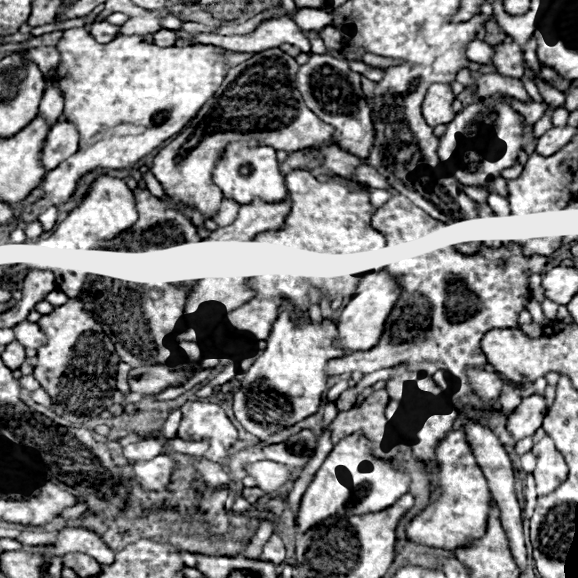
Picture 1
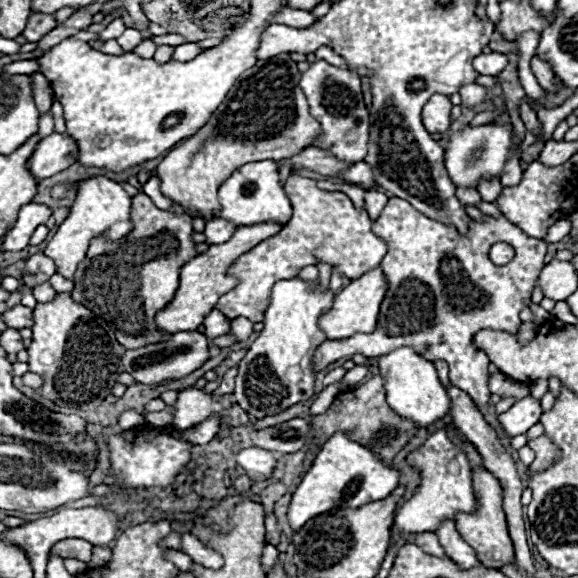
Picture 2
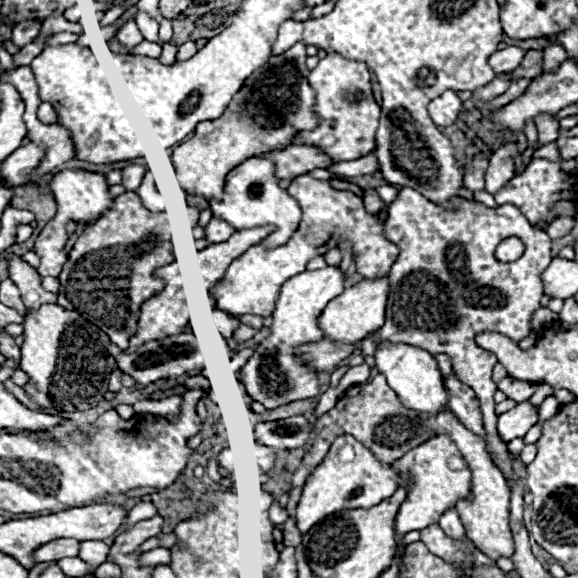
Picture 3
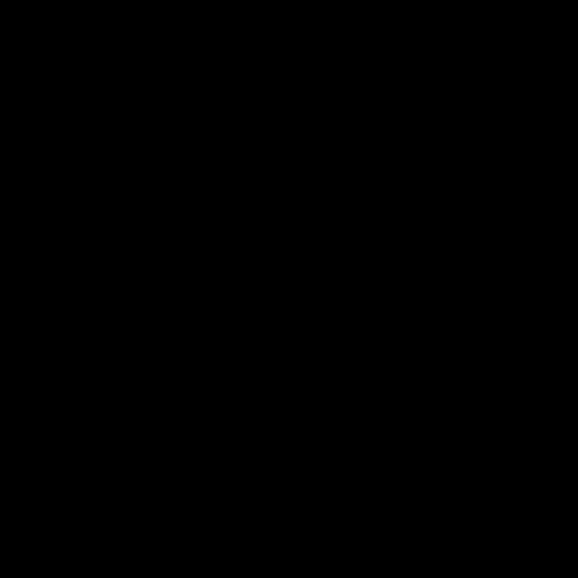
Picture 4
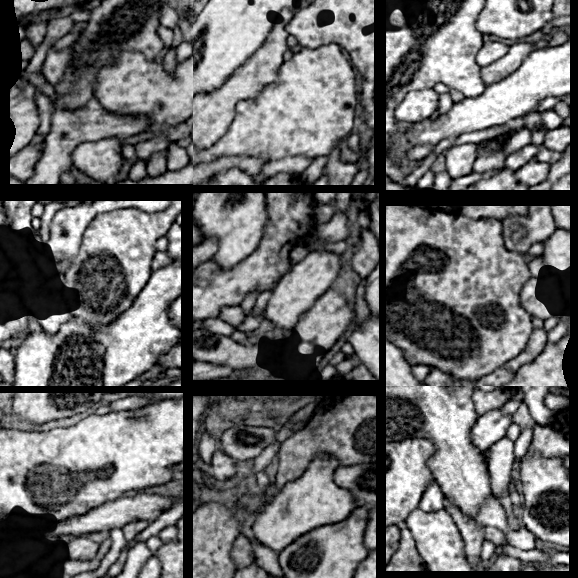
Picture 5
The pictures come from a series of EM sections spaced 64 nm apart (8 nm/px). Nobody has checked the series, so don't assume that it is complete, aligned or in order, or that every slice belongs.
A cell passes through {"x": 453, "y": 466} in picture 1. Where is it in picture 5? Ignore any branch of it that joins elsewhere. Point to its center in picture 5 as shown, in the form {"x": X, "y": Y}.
{"x": 399, "y": 472}

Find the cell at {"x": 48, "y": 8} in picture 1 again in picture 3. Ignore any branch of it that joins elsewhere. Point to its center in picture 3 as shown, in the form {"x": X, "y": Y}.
{"x": 24, "y": 34}

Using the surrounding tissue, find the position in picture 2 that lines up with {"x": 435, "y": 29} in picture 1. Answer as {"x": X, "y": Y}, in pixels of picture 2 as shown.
{"x": 436, "y": 38}

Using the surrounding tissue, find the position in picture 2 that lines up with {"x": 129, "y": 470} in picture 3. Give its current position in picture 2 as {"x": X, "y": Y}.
{"x": 136, "y": 468}

